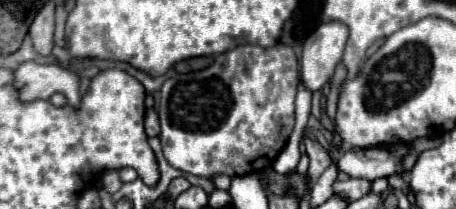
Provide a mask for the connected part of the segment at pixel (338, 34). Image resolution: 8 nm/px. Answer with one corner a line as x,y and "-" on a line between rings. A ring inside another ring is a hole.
342,21
318,25
316,31
304,41
300,71
302,81
310,91
318,91
324,83
330,81
336,65
342,59
346,41
348,27

